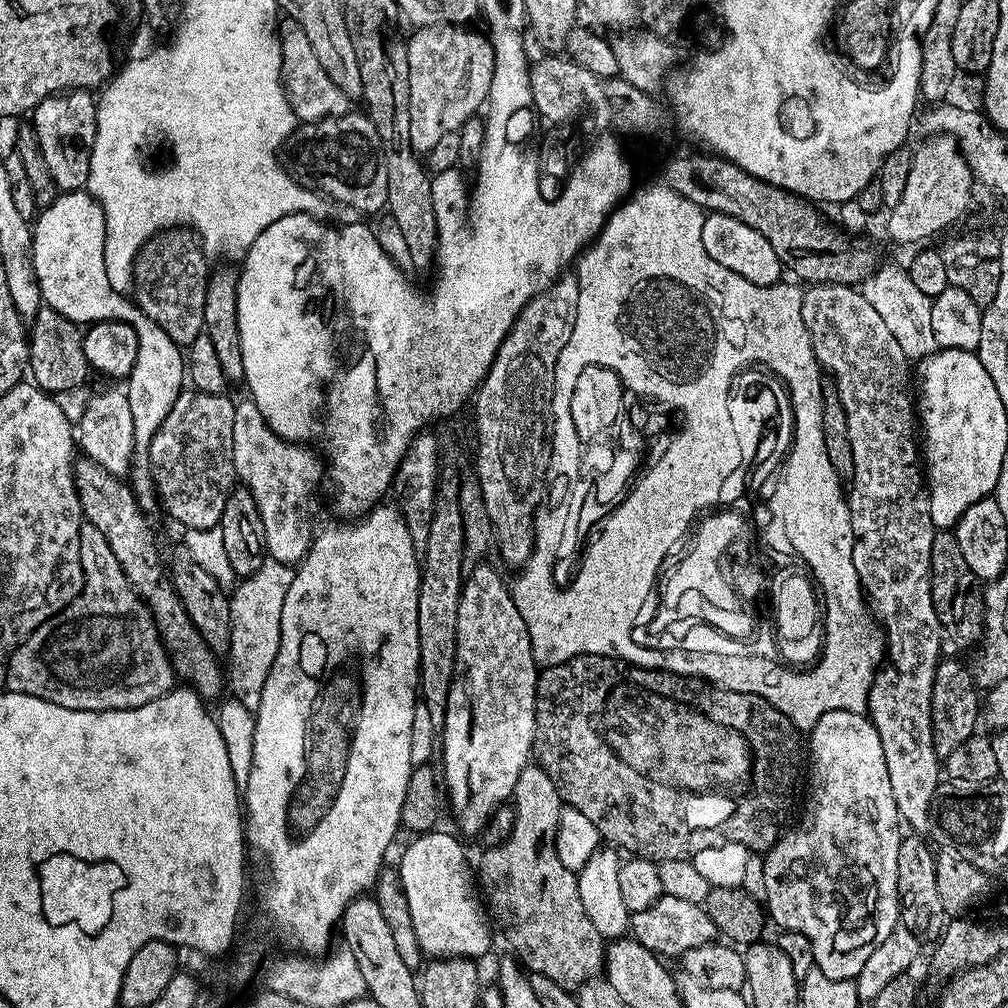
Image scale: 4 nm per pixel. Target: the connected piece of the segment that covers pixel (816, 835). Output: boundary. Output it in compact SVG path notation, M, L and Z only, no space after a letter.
M831 708L826 714L818 718L818 722L810 729L809 738L806 740L806 748L812 751L812 789L808 792L808 805L804 808L804 817L797 828L789 827L781 835L780 839L768 849L764 860L764 896L766 912L776 924L781 924L781 929L798 934L806 934L810 946L814 950L816 959L815 967L826 974L826 978L835 980L855 981L856 975L866 964L866 958L874 954L874 950L889 934L898 926L900 919L900 899L898 898L898 846L902 839L902 819L898 806L895 805L894 793L890 786L890 775L886 768L886 759L882 750L882 741L878 736L878 730L872 725L872 721L864 712L851 712L845 708Z

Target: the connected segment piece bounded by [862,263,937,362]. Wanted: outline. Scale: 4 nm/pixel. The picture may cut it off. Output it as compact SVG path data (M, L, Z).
M881 263L875 272L864 280L862 291L866 302L878 310L882 322L886 322L890 334L898 341L898 346L907 354L909 361L919 362L932 352L937 351L934 330L930 323L930 310L933 297L922 294L910 279L907 267Z

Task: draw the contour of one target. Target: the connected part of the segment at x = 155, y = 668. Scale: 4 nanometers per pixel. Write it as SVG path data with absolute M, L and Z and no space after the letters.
M87 522L81 523L80 526L80 561L82 562L82 570L84 571L84 585L82 586L82 590L65 608L61 608L59 612L49 615L46 622L39 624L12 651L12 656L8 659L7 691L25 692L34 698L42 698L46 702L54 702L58 706L66 706L70 710L82 710L83 712L113 712L113 710L137 708L138 706L146 706L146 702L154 702L158 698L168 695L177 683L178 677L174 669L172 669L172 660L168 657L164 643L160 640L160 631L156 628L156 617L148 609L148 605L144 603L143 598L133 590L132 583L126 578L122 566L118 566L118 558L114 558L114 550L110 550L110 546L106 542L106 537L102 535L102 530L98 530L93 524Z

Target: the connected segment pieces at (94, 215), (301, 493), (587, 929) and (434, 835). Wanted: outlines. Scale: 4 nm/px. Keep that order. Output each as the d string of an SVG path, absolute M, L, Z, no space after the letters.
M87 190L74 192L61 191L50 206L40 208L38 215L32 224L32 253L34 254L34 274L38 274L38 286L40 287L40 299L45 305L58 314L62 314L67 320L79 321L80 304L88 304L88 320L117 320L123 324L131 324L132 329L138 334L138 358L134 361L134 370L128 375L126 387L130 398L130 415L134 418L134 446L136 447L134 459L130 469L130 483L132 493L136 495L136 501L144 510L157 507L158 499L156 484L152 480L152 467L148 461L148 451L154 439L154 434L162 426L163 419L170 412L170 408L178 398L186 384L186 356L182 348L177 345L170 335L158 326L156 321L142 312L139 306L125 293L114 290L110 286L110 278L106 274L106 218L102 206L92 193Z
M250 398L240 400L234 410L234 458L233 470L235 479L241 485L248 488L257 503L258 513L262 518L262 526L265 527L265 546L267 555L278 562L291 566L299 565L300 561L308 554L312 547L314 531L312 532L312 519L316 516L316 487L326 476L326 468L320 460L311 452L311 447L300 442L284 440L262 418L256 403Z
M527 766L522 770L514 793L514 807L516 817L513 829L500 845L489 847L484 852L486 854L480 860L478 884L481 889L484 887L482 896L495 927L504 931L509 946L516 951L515 959L529 973L545 976L558 986L575 990L586 981L597 979L601 975L606 941L598 934L598 930L594 930L594 922L586 918L586 910L582 910L577 873L566 870L566 866L562 866L562 858L558 858L556 830L562 801L560 791L544 768Z
M433 830L419 833L400 856L398 871L417 947L433 959L481 959L492 944L487 913L468 872L461 844L450 834Z

